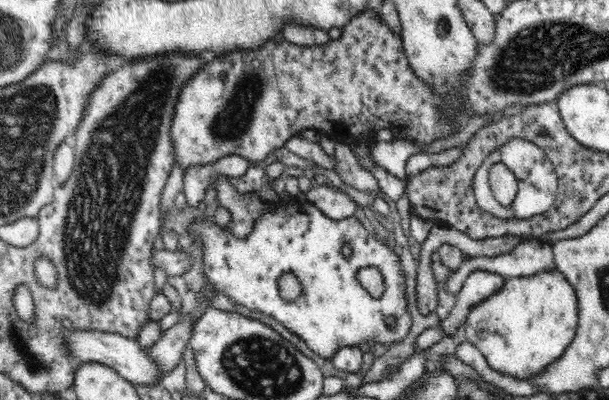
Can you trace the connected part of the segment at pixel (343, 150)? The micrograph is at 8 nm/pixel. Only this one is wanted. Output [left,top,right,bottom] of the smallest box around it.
[333,143,381,194]

